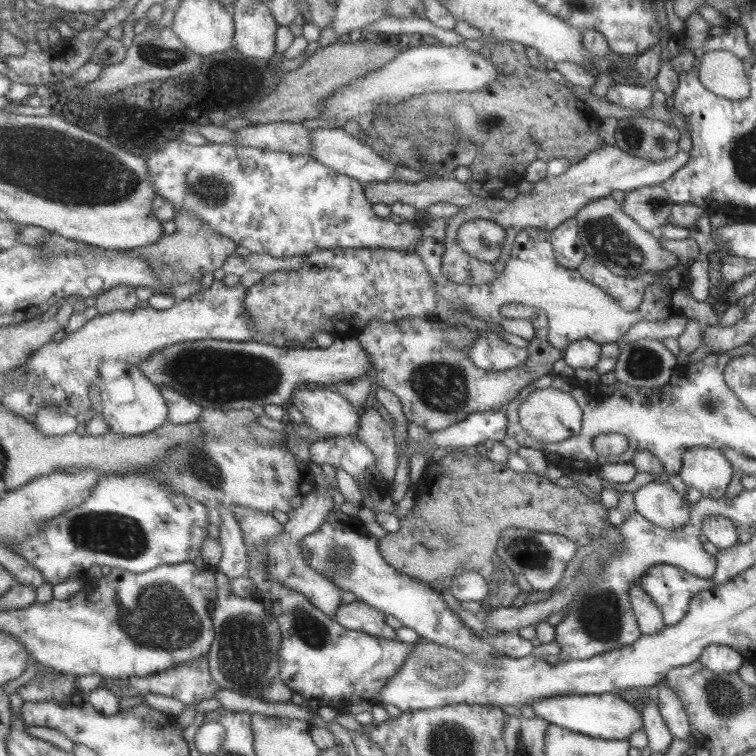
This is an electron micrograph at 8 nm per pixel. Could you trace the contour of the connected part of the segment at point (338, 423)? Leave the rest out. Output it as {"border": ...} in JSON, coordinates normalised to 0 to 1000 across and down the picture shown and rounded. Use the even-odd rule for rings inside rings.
{"border":[[[444,512],[397,513],[388,534],[402,548],[405,558],[439,578],[466,577],[476,569],[480,542],[474,541]]]}

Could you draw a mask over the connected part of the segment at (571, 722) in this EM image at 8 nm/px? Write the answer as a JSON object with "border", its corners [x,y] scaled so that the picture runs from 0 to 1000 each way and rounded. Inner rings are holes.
{"border":[[[815,915],[779,919],[735,919],[730,923],[705,926],[701,931],[692,931],[693,935],[702,935],[709,948],[717,950],[722,956],[742,960],[786,976],[799,979],[832,978],[836,970],[849,964],[851,948],[841,940],[841,937],[824,926]]]}

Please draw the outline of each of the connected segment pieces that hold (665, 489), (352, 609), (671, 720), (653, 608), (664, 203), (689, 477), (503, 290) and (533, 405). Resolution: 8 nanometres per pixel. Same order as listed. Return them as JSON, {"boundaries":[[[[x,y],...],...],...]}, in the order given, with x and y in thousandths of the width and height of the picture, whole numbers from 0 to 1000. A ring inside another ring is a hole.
{"boundaries":[[[[870,635],[858,638],[839,651],[839,668],[841,668],[844,680],[866,694],[884,701],[906,697],[910,687],[913,687],[915,673],[915,668],[905,652],[892,648],[886,639],[876,639]]],[[[474,792],[454,800],[442,820],[463,832],[487,836],[501,844],[522,845],[525,833],[509,823],[508,810]]],[[[870,906],[864,917],[884,966],[893,976],[911,979],[915,962],[911,955],[911,947],[905,940],[894,915],[889,910],[884,910],[884,907]]],[[[847,771],[833,775],[829,786],[849,839],[869,839],[881,831],[870,802],[852,783]]],[[[854,245],[825,254],[820,274],[852,304],[868,308],[884,296],[892,267],[876,245]]],[[[918,591],[905,598],[902,608],[898,628],[910,646],[922,646],[937,659],[959,656],[960,646],[968,638],[971,619],[952,594]]],[[[561,287],[550,296],[557,302],[561,315],[548,332],[561,347],[566,362],[573,365],[574,378],[578,380],[582,394],[606,399],[624,419],[667,431],[675,442],[690,444],[690,440],[680,439],[680,426],[683,429],[684,423],[675,423],[663,415],[663,405],[677,399],[709,405],[722,413],[728,434],[726,454],[742,464],[765,448],[780,448],[795,456],[817,455],[817,450],[841,426],[878,425],[899,414],[889,403],[889,386],[893,382],[889,381],[881,358],[868,358],[870,373],[854,378],[848,402],[841,410],[825,410],[817,397],[812,397],[800,384],[775,370],[765,357],[738,351],[730,327],[729,307],[717,302],[696,302],[685,307],[677,336],[673,337],[675,343],[656,369],[634,377],[598,373],[585,362],[585,337],[590,329],[589,308],[594,296],[593,288]]],[[[714,513],[693,526],[687,540],[687,557],[698,577],[712,585],[743,585],[749,579],[767,573],[771,560],[771,545],[763,529],[750,519],[735,513]]]]}

